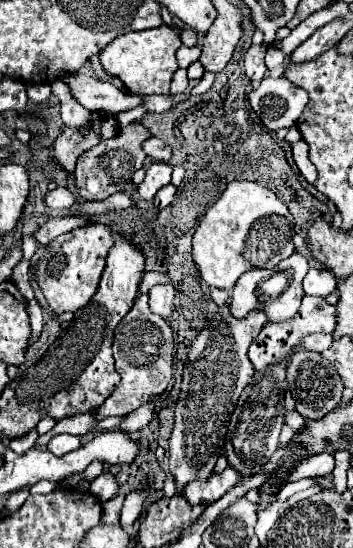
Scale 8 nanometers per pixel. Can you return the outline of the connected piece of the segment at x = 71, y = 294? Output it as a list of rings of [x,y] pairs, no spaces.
[[[92,223],[92,225],[84,225],[84,227],[76,227],[70,233],[60,235],[54,241],[56,255],[52,255],[50,259],[44,259],[38,263],[36,267],[36,279],[46,301],[48,307],[60,315],[64,311],[78,311],[80,307],[84,307],[92,295],[98,289],[98,281],[100,275],[104,271],[106,265],[106,255],[108,249],[112,247],[112,231],[108,225],[100,225],[100,223]]]

